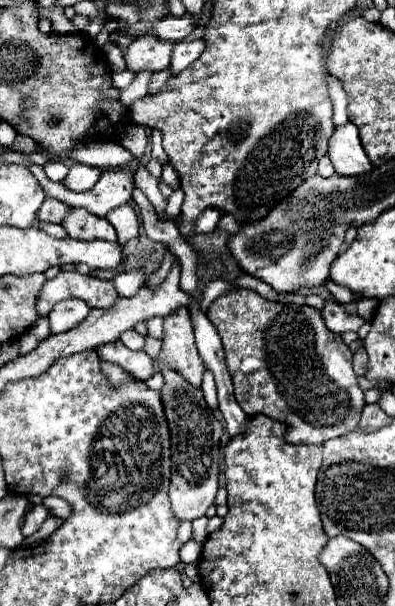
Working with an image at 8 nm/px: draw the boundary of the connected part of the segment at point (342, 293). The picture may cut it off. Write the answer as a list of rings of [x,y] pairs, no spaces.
[[[327,280],[327,290],[335,296],[335,300],[337,302],[357,302],[359,298],[361,298],[361,294],[357,294],[357,292],[351,292],[351,290],[347,290],[345,286],[339,286],[339,284],[335,284],[333,280]]]

